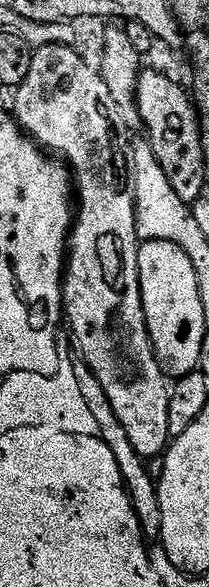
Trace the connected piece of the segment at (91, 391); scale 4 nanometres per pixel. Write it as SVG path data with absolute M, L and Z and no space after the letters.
M77 362L77 365L74 366L71 380L77 385L77 392L83 398L83 404L87 406L88 413L95 418L96 435L111 450L111 454L119 466L121 477L125 480L125 491L129 501L133 503L133 509L141 523L142 533L149 538L160 537L161 511L159 510L157 485L147 476L146 461L135 450L135 446L131 446L131 442L127 438L127 430L123 430L119 418L115 418L115 414L107 402L107 394L103 394L103 386L99 386L99 382L93 377L84 362Z

